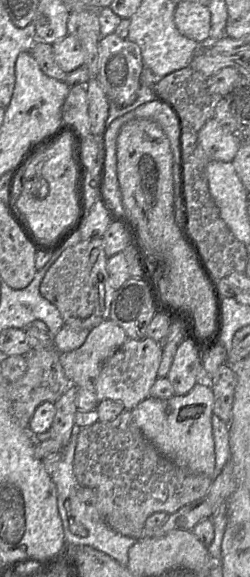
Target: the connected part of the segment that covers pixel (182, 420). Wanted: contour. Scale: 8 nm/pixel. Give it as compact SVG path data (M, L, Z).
M196 383L185 395L168 399L147 397L131 409L134 422L159 452L187 471L211 477L215 469L211 417L214 395L208 385Z

